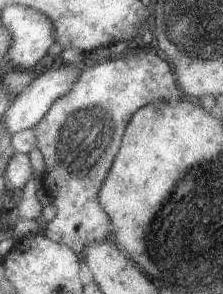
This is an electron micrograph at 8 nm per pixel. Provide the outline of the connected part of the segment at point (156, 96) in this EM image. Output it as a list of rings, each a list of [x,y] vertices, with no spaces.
[[[142,50],[126,58],[116,58],[100,64],[88,63],[80,70],[70,90],[62,97],[56,98],[44,117],[32,128],[35,146],[41,153],[42,164],[45,166],[41,176],[42,187],[47,196],[52,198],[51,204],[56,210],[55,218],[47,222],[42,234],[53,242],[68,246],[78,259],[82,259],[81,253],[85,245],[110,239],[109,219],[100,207],[98,190],[120,149],[124,130],[132,114],[149,103],[171,102],[178,97],[172,74],[173,70],[170,70],[165,60],[150,52],[146,54]]]

